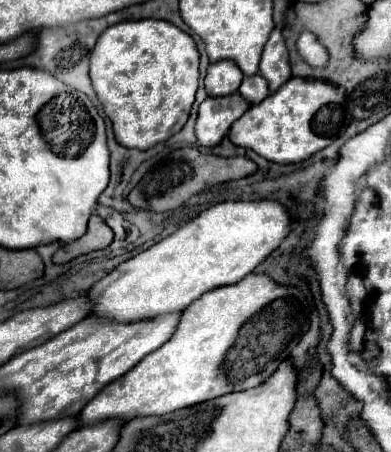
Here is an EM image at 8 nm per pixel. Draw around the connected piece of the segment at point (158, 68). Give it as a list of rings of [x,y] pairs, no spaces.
[[[131,20],[107,28],[91,54],[91,82],[103,104],[105,114],[113,122],[115,140],[125,148],[149,150],[159,142],[169,140],[183,128],[189,118],[191,104],[199,86],[199,50],[195,40],[165,20]]]

